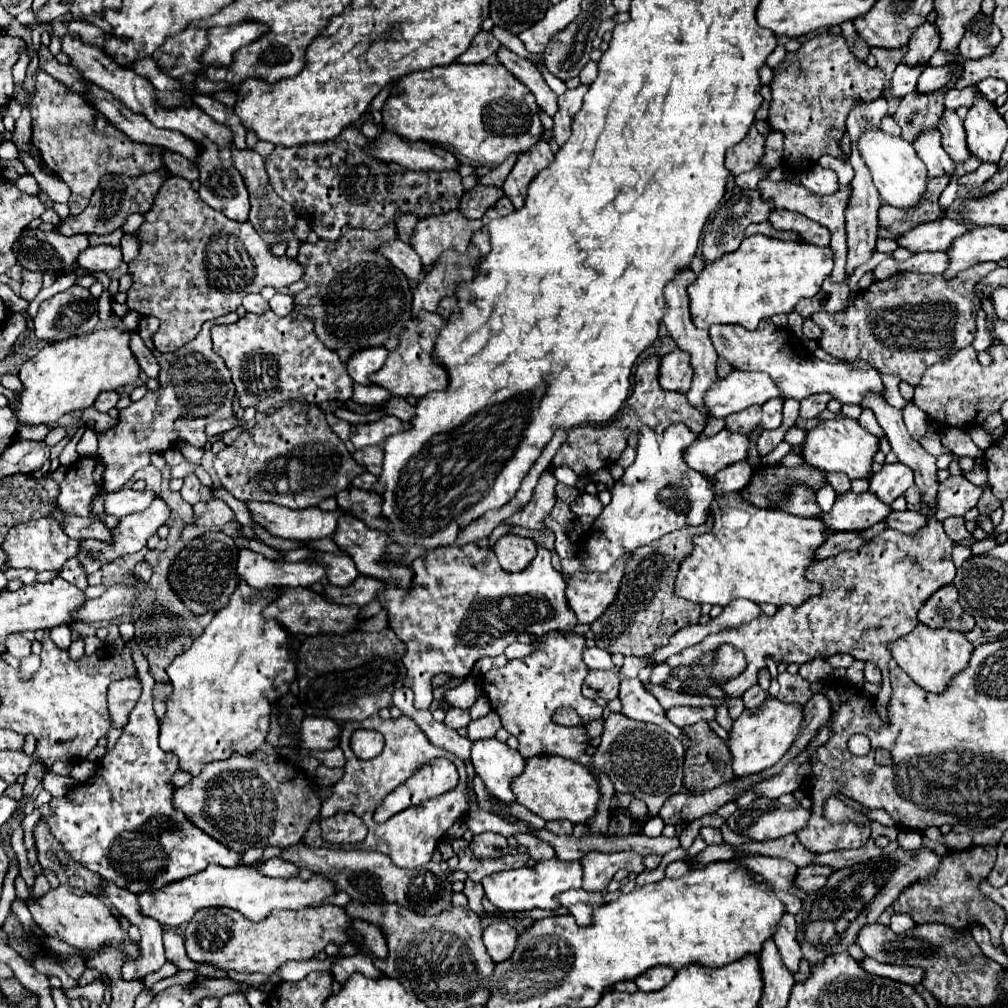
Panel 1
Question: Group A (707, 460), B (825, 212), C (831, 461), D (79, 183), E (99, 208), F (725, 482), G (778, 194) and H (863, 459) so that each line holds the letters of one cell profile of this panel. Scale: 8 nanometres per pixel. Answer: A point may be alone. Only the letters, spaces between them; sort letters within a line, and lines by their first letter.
A
B G
C H
D
E
F

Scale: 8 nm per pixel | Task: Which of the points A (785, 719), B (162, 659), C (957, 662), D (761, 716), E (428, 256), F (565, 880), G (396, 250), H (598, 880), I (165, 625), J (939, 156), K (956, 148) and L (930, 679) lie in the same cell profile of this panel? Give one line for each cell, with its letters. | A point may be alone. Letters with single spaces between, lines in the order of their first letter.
A D
B I
C L
E
F
G
H
J
K

